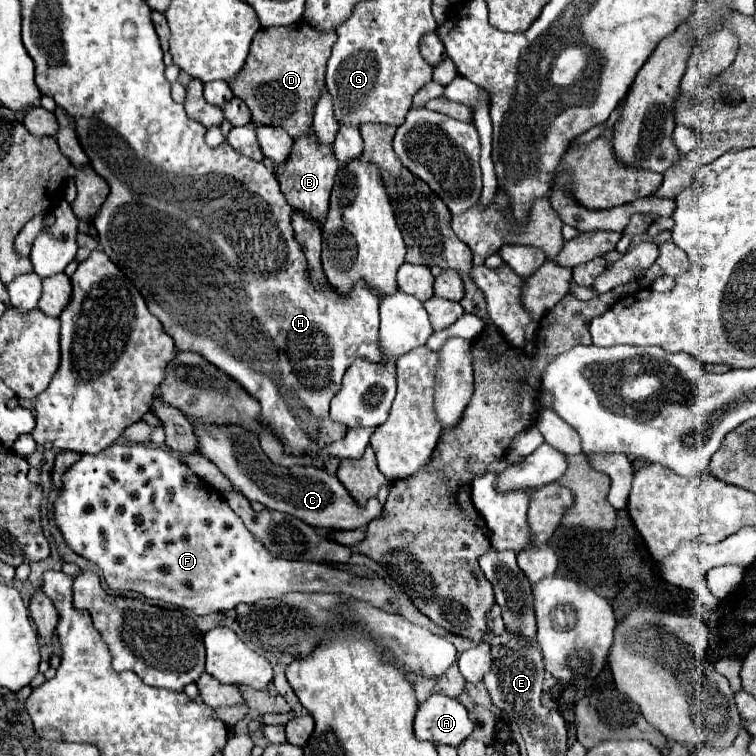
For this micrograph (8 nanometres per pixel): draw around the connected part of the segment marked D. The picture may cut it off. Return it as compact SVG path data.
M306 22L286 28L262 28L254 36L246 64L230 88L248 104L254 122L282 126L296 138L312 126L314 104L324 88L326 62L334 42L336 32L320 32Z

